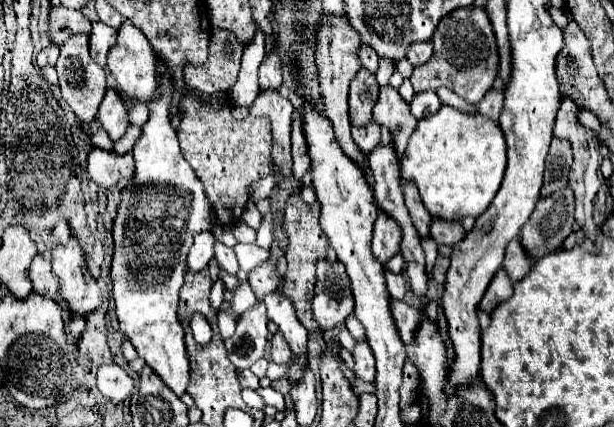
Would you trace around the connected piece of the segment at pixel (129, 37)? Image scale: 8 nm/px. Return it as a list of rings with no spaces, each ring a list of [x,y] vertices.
[[[125,19],[117,29],[117,41],[107,55],[107,69],[113,73],[117,89],[121,89],[125,95],[133,95],[141,101],[147,101],[147,97],[151,97],[157,85],[155,67],[155,53],[151,53],[147,37],[143,37],[143,33],[139,33],[139,29],[135,29],[135,25],[131,25],[131,21]]]

